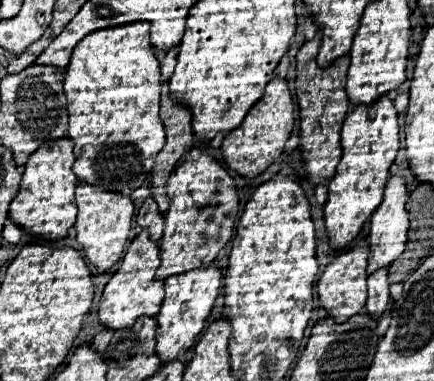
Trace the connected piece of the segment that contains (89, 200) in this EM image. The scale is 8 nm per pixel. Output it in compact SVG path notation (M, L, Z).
M78 184L78 188L76 188L76 206L78 206L76 240L82 246L86 258L90 260L90 264L94 264L100 274L104 274L124 254L126 242L128 242L128 236L130 236L130 228L132 228L134 204L124 194L104 192L98 186Z

